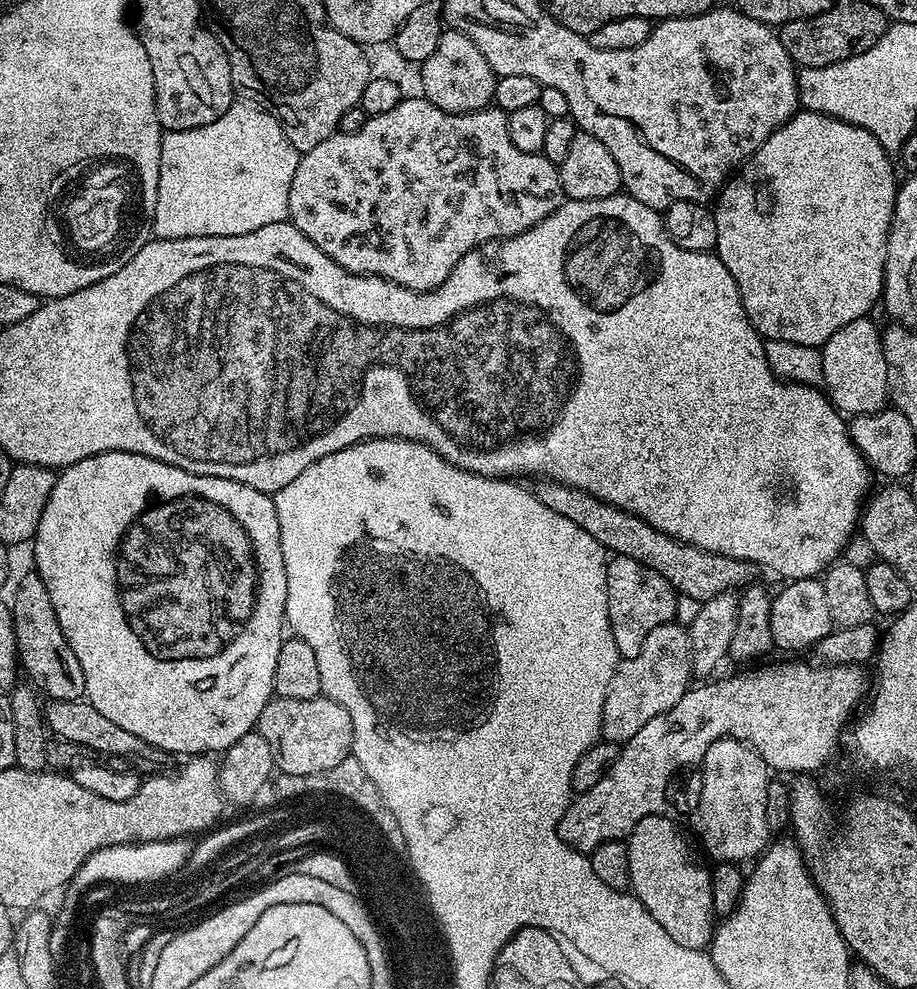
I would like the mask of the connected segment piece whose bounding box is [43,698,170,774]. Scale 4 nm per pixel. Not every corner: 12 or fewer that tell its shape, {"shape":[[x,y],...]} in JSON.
{"shape":[[87,699],[43,709],[53,737],[159,773],[169,753],[102,718]]}

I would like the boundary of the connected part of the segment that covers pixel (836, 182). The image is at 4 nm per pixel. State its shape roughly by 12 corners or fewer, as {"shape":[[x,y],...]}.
{"shape":[[800,110],[720,189],[714,255],[764,340],[884,290],[898,179]]}

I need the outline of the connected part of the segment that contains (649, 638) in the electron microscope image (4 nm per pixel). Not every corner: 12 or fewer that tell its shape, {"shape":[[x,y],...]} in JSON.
{"shape":[[654,626],[621,659],[602,710],[622,746],[690,687],[688,633]]}

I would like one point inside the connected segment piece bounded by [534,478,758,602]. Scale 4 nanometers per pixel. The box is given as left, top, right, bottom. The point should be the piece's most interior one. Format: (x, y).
(699, 575)

